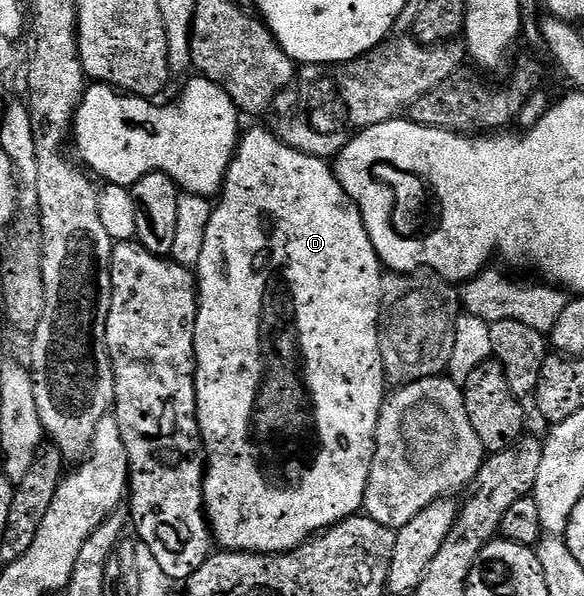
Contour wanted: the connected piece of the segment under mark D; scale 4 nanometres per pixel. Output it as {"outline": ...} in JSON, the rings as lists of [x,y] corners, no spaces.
{"outline":[[[255,127],[252,131],[244,130],[235,148],[235,155],[227,170],[223,182],[223,190],[217,196],[211,216],[209,229],[205,229],[205,245],[201,248],[201,257],[197,268],[197,290],[199,293],[199,312],[195,322],[195,416],[199,422],[199,432],[203,438],[205,452],[205,478],[203,481],[203,506],[207,522],[211,529],[214,542],[220,548],[229,551],[254,551],[260,555],[281,555],[284,551],[291,551],[299,547],[312,535],[335,526],[342,519],[349,519],[363,507],[363,498],[367,492],[367,482],[371,476],[371,466],[375,460],[375,434],[377,421],[381,413],[381,405],[389,394],[389,376],[383,367],[381,345],[379,344],[379,310],[381,309],[381,293],[383,292],[383,277],[385,268],[379,261],[377,249],[373,249],[373,241],[363,224],[363,218],[357,206],[345,193],[341,181],[335,176],[332,164],[325,159],[298,152],[282,142],[274,130],[266,131],[263,127]]]}

